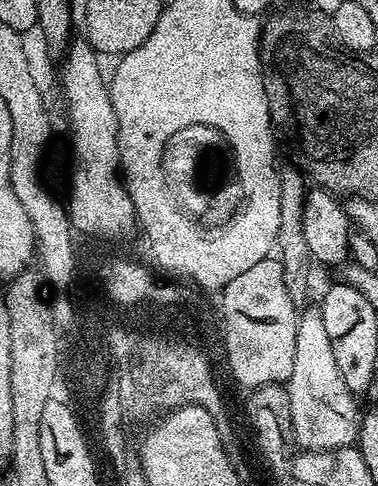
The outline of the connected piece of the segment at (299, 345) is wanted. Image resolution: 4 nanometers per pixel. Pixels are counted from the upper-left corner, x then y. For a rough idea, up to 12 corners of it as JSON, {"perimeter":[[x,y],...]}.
{"perimeter":[[319,307],[299,313],[286,381],[295,443],[353,447],[362,415]]}

